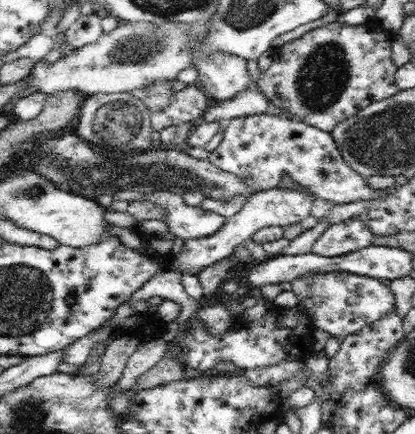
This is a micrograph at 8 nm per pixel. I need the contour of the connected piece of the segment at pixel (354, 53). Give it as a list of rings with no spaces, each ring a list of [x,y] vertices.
[[[335,20],[274,49],[272,62],[267,71],[259,73],[257,84],[263,94],[275,107],[281,109],[282,113],[291,114],[306,125],[330,133],[345,119],[399,92],[395,85],[395,72],[398,67],[391,60],[391,40],[392,35],[387,30],[377,31],[365,24],[347,25]]]

